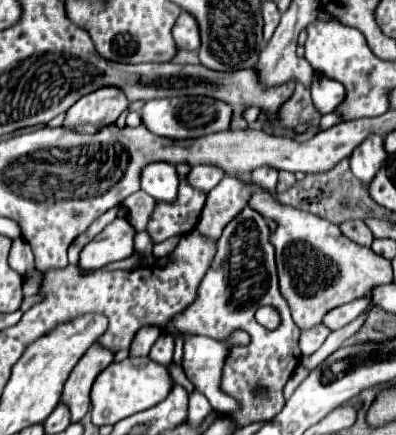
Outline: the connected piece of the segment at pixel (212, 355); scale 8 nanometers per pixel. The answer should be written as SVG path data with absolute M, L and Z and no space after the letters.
M233 331L227 339L211 339L211 337L189 337L185 341L185 353L183 353L183 371L189 377L189 381L209 399L211 407L217 413L223 415L231 415L235 411L239 411L239 401L225 395L225 391L221 389L221 369L225 367L225 357L233 347L243 347L250 343L250 336L245 331Z

